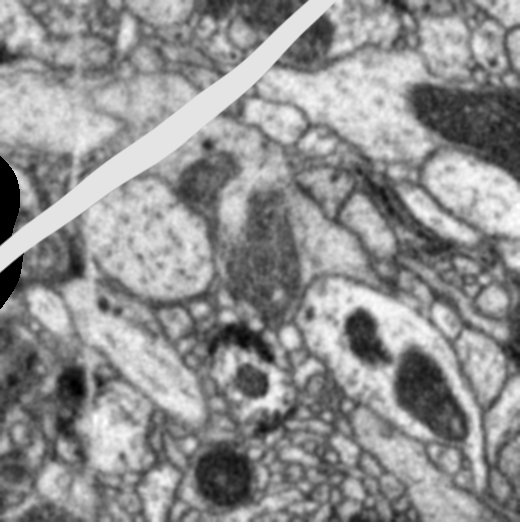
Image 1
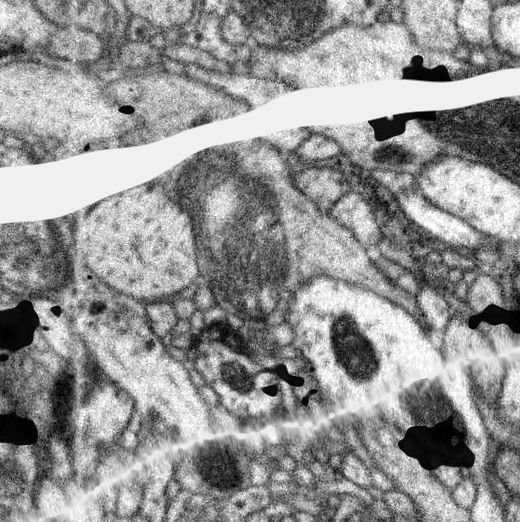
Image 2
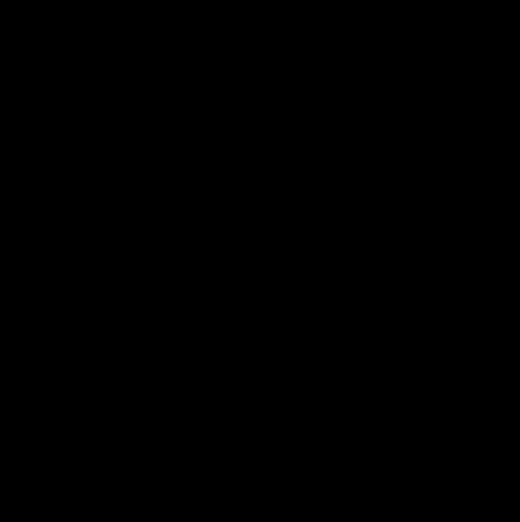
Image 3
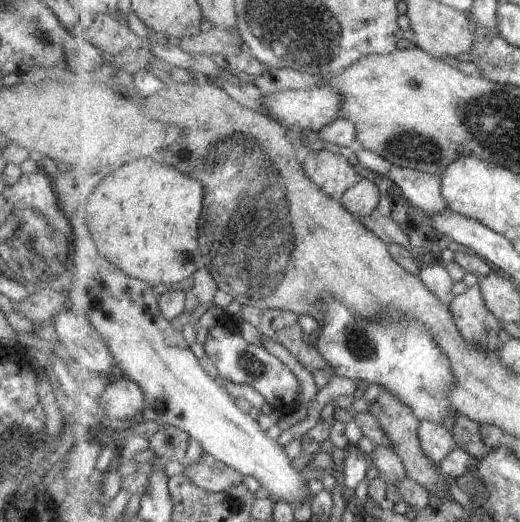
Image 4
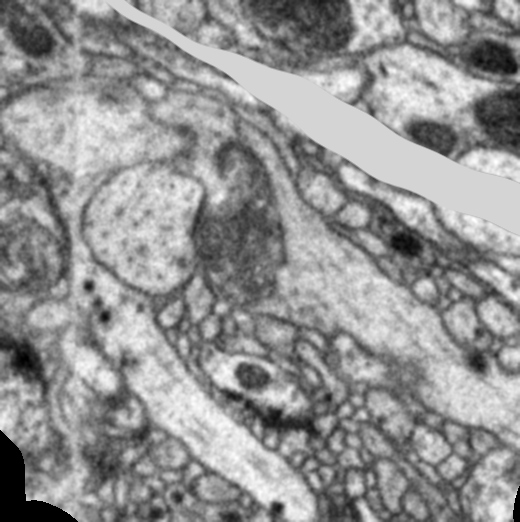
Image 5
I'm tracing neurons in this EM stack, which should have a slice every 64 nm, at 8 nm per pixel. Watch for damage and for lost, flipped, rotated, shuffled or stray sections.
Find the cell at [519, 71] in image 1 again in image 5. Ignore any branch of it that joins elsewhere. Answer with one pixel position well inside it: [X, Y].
[511, 11]

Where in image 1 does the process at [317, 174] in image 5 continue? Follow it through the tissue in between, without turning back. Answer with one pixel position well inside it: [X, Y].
[330, 187]

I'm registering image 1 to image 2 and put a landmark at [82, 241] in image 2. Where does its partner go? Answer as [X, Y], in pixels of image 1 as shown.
[91, 229]

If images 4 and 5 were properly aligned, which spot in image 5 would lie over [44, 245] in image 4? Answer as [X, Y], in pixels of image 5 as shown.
[38, 256]

